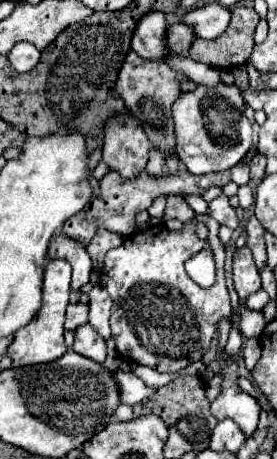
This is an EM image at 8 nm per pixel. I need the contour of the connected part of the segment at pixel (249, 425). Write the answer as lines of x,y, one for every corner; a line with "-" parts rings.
227,363
219,373
223,375
223,383
221,393
211,403
211,415
215,415
215,419
233,419
241,427
241,431
251,437
259,421
259,405
251,395
239,389
237,363

